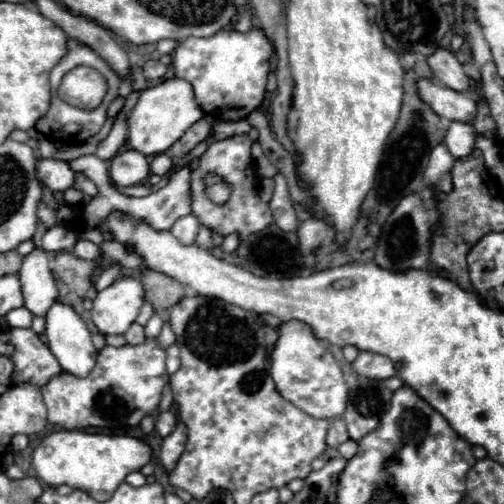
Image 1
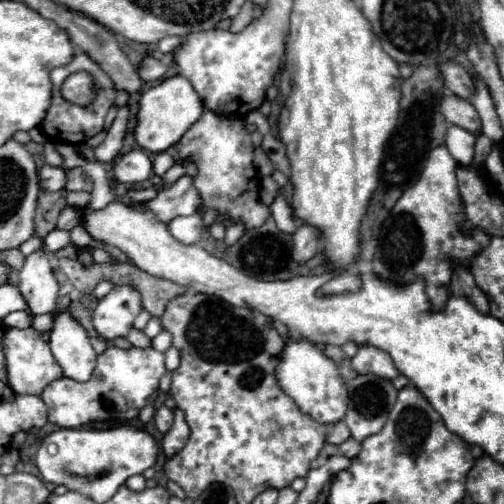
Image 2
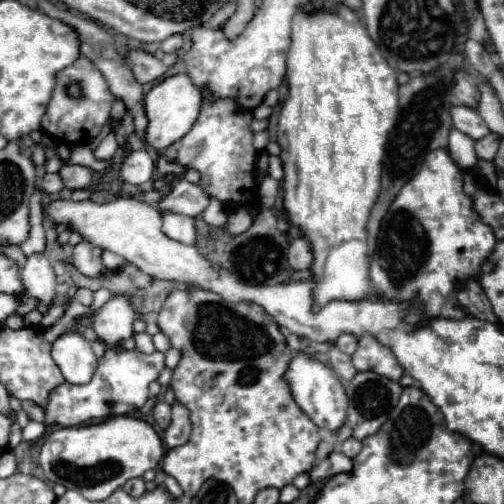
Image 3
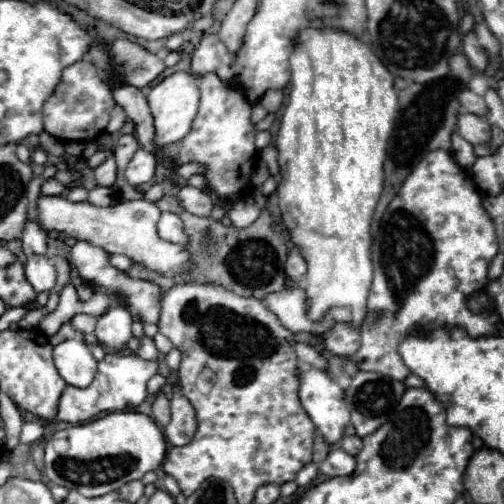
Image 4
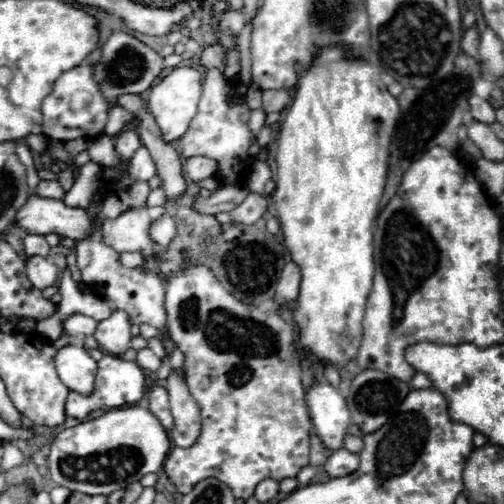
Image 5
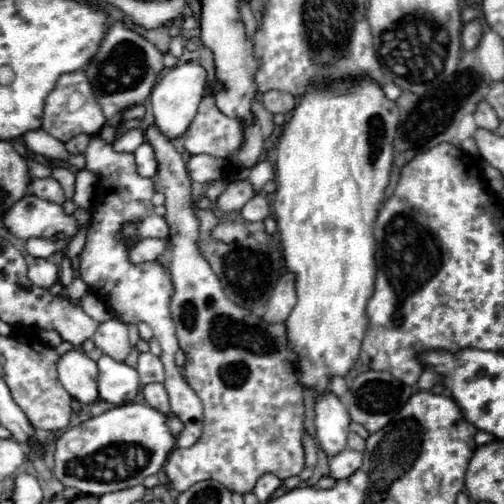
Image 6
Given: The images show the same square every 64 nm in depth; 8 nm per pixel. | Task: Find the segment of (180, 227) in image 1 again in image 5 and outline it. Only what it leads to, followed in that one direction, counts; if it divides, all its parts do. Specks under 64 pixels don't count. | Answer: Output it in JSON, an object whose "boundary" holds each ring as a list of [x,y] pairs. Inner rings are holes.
{"boundary":[[[160,216],[150,224],[150,236],[159,245],[168,245],[176,235],[177,226],[172,216]]]}

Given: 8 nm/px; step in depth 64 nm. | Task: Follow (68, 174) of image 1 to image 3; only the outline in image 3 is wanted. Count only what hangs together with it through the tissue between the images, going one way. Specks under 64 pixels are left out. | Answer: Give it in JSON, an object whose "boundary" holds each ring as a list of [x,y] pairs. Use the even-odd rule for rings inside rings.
{"boundary":[[[44,174],[40,188],[46,194],[58,194],[62,190],[62,180],[60,180],[58,174]]]}

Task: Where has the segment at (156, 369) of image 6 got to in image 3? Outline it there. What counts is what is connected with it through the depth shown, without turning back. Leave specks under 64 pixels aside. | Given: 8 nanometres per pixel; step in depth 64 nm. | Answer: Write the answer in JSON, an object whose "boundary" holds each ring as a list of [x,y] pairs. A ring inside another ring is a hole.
{"boundary":[[[142,332],[142,334],[136,334],[134,336],[134,340],[136,340],[136,350],[138,352],[142,352],[142,354],[152,354],[156,348],[154,348],[154,344],[152,344],[152,336],[148,336],[146,332]]]}

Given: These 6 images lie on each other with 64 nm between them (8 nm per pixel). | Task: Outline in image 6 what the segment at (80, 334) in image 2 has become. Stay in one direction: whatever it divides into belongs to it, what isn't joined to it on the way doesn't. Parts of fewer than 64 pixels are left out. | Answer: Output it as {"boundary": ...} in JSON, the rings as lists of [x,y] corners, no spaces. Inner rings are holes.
{"boundary":[[[78,348],[66,352],[58,362],[58,378],[62,386],[80,404],[96,404],[100,400],[96,376],[98,376],[96,362],[90,360]]]}

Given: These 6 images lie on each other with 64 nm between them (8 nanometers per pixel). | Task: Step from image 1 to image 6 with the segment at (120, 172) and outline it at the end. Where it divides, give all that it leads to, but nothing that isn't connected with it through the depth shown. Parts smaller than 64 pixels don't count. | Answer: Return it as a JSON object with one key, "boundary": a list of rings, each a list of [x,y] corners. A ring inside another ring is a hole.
{"boundary":[[[144,142],[136,152],[136,166],[138,166],[138,174],[140,176],[146,176],[146,178],[152,178],[156,172],[158,172],[158,162],[156,162],[156,156],[154,156],[154,148]]]}

